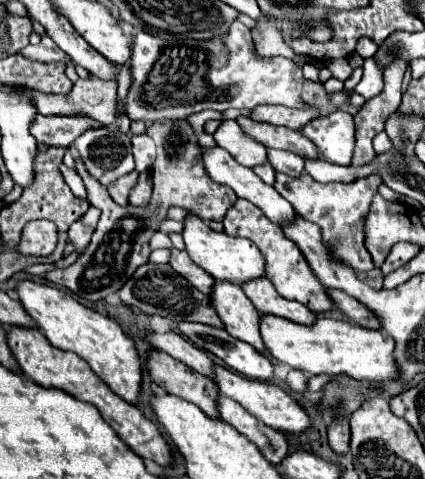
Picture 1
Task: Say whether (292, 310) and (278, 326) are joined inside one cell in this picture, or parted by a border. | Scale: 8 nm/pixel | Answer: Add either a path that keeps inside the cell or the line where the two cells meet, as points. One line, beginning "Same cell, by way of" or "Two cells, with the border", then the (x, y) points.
Two cells, with the border (261, 314), (285, 317), (287, 320), (295, 321), (302, 325), (311, 325), (316, 317)

